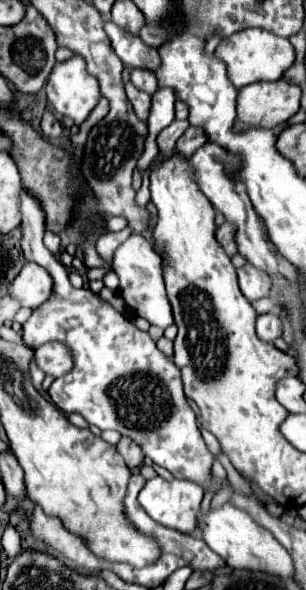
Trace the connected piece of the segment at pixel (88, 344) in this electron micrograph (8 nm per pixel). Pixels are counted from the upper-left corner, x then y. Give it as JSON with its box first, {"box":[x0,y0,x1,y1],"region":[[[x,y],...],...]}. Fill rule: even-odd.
{"box":[21,191,211,487],"region":[[[25,191],[21,193],[21,227],[25,259],[39,263],[53,277],[51,299],[33,309],[27,323],[23,323],[23,341],[29,347],[59,341],[73,357],[73,369],[49,387],[51,401],[67,415],[81,413],[91,425],[103,431],[113,429],[133,439],[155,465],[165,467],[173,477],[191,479],[199,485],[207,481],[207,487],[211,487],[211,453],[183,393],[177,365],[157,349],[149,333],[139,331],[107,301],[91,289],[75,289],[69,283],[67,269],[43,245],[45,217],[41,207]]]}

